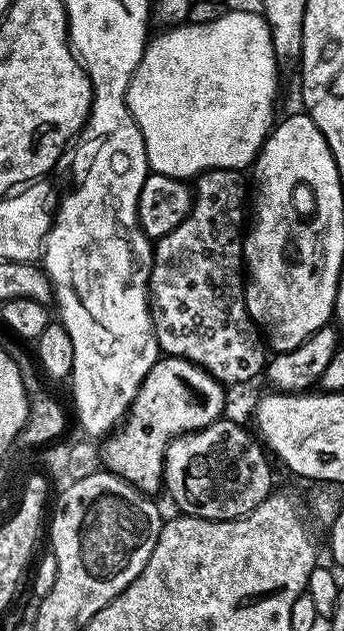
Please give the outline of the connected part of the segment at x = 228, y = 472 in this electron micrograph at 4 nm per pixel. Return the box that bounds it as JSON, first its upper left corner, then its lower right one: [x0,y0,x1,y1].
[164,419,272,521]

